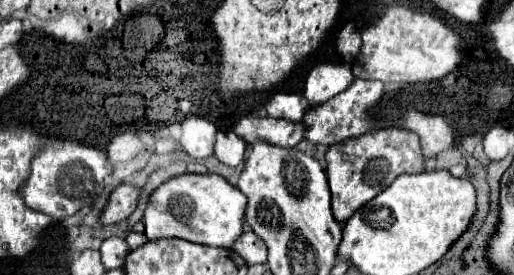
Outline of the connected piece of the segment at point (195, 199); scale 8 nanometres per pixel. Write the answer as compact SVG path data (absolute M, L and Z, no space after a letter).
M184 173L180 177L172 177L152 193L148 209L144 213L146 237L178 237L192 243L232 249L234 241L242 233L244 213L246 197L240 193L238 187L230 185L224 177Z

